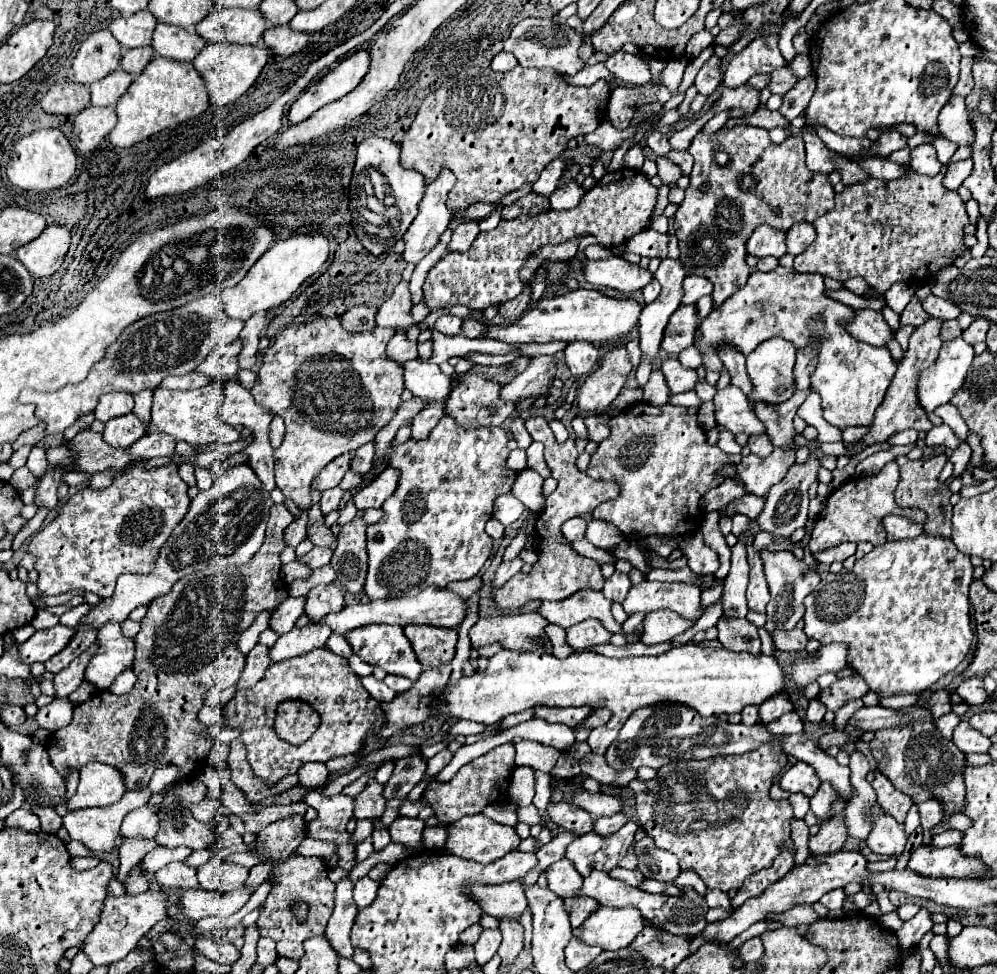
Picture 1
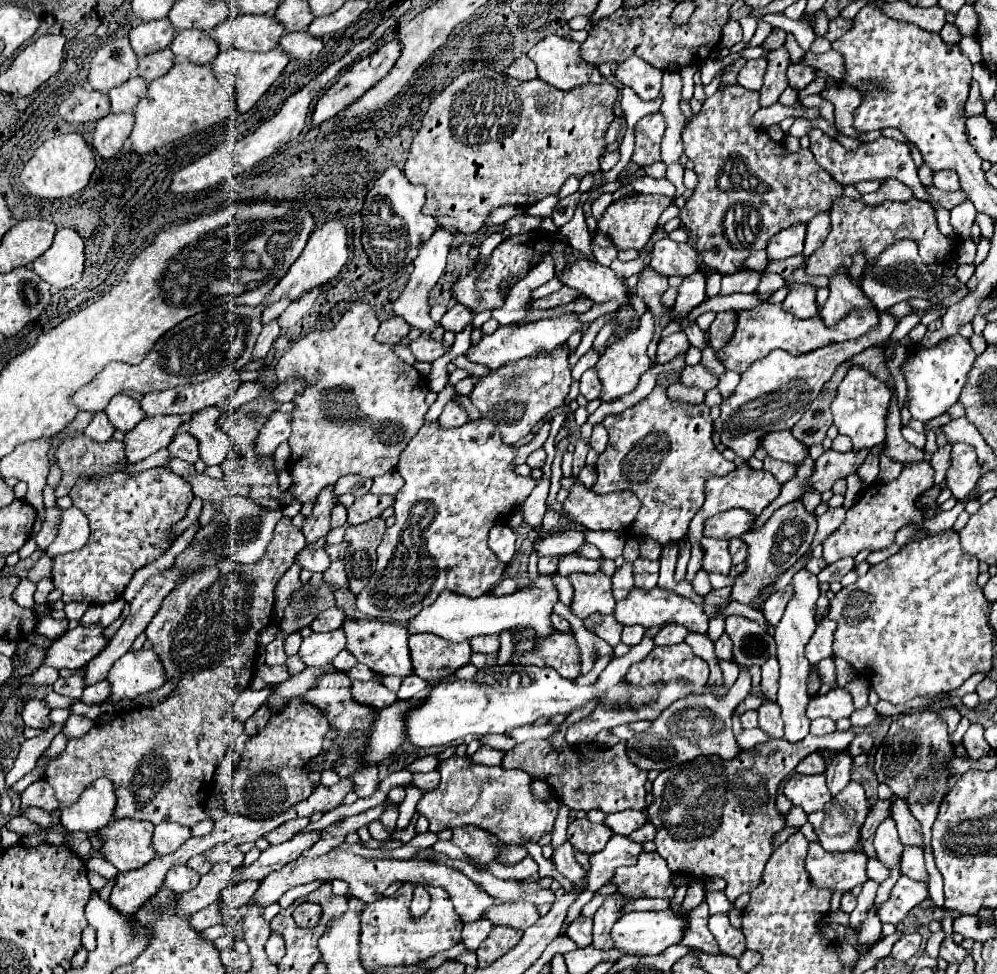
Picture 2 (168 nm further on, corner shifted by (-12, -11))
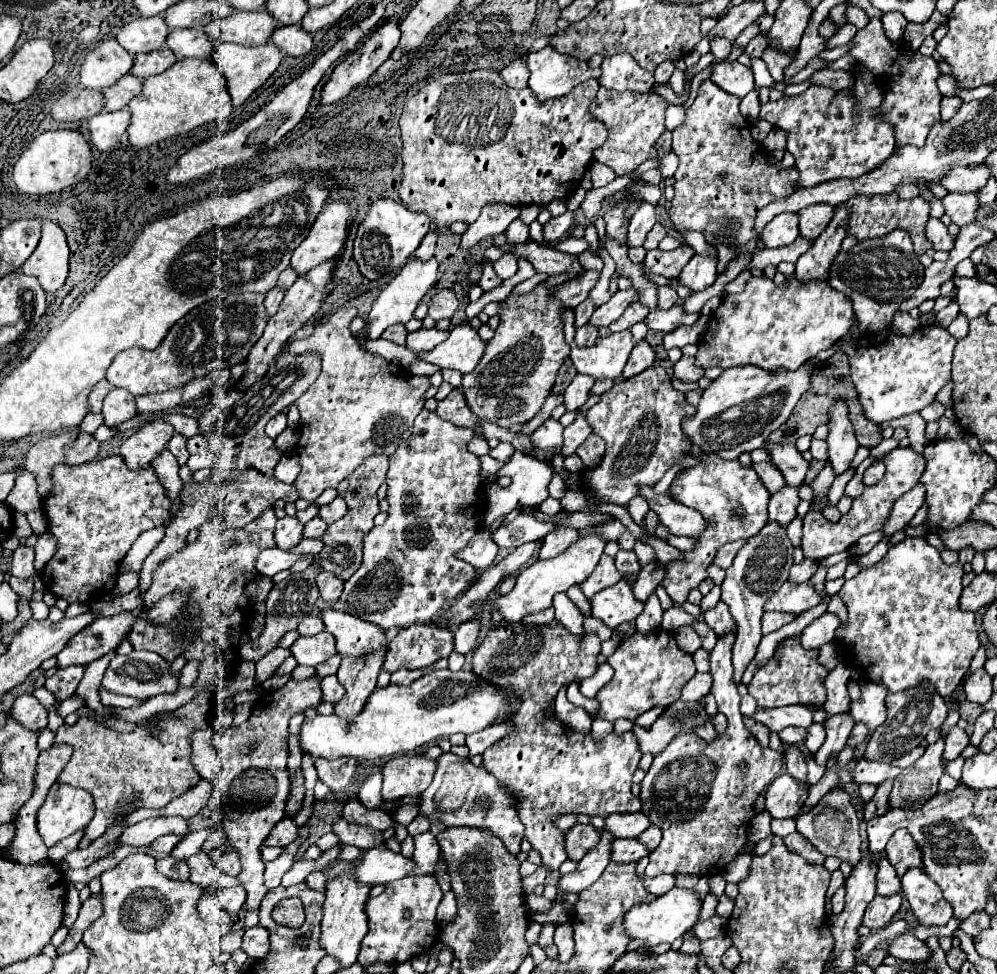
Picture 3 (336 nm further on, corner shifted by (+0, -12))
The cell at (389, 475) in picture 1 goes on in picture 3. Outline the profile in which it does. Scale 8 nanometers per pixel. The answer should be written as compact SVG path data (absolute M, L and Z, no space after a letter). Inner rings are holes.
M337 496L331 504L319 506L319 518L325 520L327 524L337 522L341 516L345 516L345 500L341 496Z

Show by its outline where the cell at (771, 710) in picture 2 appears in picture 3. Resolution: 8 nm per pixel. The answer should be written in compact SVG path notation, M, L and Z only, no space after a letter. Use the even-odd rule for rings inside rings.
M745 716L745 726L749 728L749 732L757 738L757 742L759 742L763 748L769 746L769 730L767 730L763 724L757 724L753 718Z

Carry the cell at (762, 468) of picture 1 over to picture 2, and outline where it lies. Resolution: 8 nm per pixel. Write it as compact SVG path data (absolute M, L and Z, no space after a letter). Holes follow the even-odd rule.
M741 465L733 471L733 475L727 475L727 477L713 477L713 479L707 479L707 497L705 497L705 505L701 507L701 511L695 515L695 519L691 521L691 527L689 527L689 541L693 545L693 553L699 553L699 539L703 537L703 523L705 519L709 519L713 513L721 513L721 511L727 511L727 509L735 509L735 507L741 507L741 509L747 509L747 511L753 511L753 515L757 517L777 495L779 495L779 481L773 479L773 475L769 475L765 469L761 471L753 471L749 465Z

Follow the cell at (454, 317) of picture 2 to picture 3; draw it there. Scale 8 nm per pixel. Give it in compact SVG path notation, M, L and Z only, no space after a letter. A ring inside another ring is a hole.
M443 288L433 296L433 300L429 304L429 316L433 320L451 318L453 312L457 310L457 306L459 306L459 300L457 300L455 290L453 288Z

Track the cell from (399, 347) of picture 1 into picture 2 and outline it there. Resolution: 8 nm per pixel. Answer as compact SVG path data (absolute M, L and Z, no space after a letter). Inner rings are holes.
M419 337L417 341L411 341L409 349L411 349L411 353L415 355L417 361L429 361L429 363L433 363L435 359L439 359L447 351L441 341L423 339L423 337Z

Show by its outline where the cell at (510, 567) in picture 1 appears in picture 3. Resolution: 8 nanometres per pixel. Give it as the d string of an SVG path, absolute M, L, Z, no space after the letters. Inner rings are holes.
M557 526L553 532L549 532L543 538L543 544L541 544L541 550L539 550L539 558L545 560L545 558L553 558L553 556L561 554L577 538L579 538L579 530L575 530L571 526Z

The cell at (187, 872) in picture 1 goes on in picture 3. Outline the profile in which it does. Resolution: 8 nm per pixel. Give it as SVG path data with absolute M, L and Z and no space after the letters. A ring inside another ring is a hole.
M173 856L157 860L157 870L167 878L177 878L177 880L187 880L189 878L187 862L179 860L179 858L173 858Z

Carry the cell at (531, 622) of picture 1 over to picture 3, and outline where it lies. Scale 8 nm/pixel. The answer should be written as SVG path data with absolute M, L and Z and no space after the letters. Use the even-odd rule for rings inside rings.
M469 620L465 624L461 624L455 630L455 638L453 638L453 650L459 654L467 654L475 648L475 642L479 638L479 628L475 626L475 620Z

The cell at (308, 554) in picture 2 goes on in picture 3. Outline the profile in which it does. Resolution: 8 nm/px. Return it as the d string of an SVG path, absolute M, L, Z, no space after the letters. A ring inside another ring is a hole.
M267 548L259 554L259 558L255 560L255 568L263 574L263 576L275 576L281 570L291 568L301 556L295 556L291 552L285 552L281 548Z

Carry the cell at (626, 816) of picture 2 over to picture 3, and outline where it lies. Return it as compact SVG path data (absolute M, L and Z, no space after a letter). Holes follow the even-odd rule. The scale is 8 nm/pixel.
M643 812L611 814L605 818L605 828L609 828L615 834L615 838L637 838L649 828L649 818Z

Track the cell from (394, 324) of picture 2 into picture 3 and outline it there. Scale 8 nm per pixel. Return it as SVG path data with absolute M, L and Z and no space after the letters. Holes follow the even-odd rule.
M397 324L397 326L387 328L387 330L383 332L383 338L385 338L385 340L395 342L395 344L399 344L399 346L405 346L405 336L407 336L407 330L405 330L403 324Z

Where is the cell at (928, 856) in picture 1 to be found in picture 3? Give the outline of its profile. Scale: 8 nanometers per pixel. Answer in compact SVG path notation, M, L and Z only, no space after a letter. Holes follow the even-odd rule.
M899 894L893 896L893 898L891 896L885 896L885 898L875 896L875 900L869 902L861 924L867 926L869 930L881 930L891 922L891 918L899 910L899 906L901 906L901 896Z

